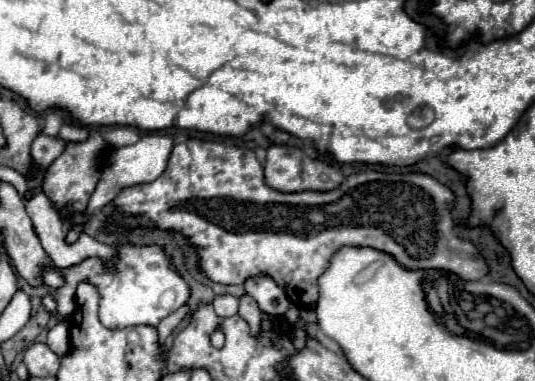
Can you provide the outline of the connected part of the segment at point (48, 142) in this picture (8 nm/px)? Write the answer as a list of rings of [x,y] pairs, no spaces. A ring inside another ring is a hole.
[[[40,132],[32,142],[32,158],[36,168],[44,170],[50,162],[54,162],[64,152],[64,148],[66,148],[66,142],[62,138]]]

